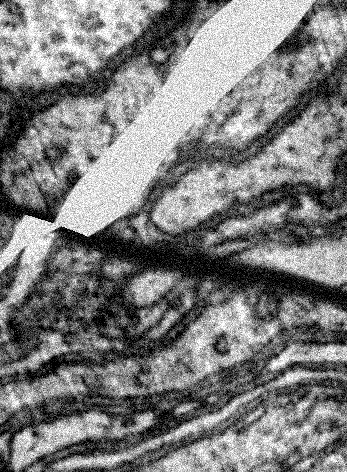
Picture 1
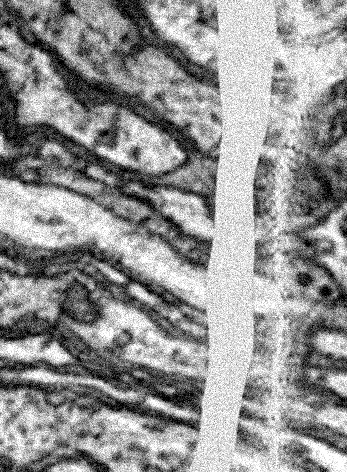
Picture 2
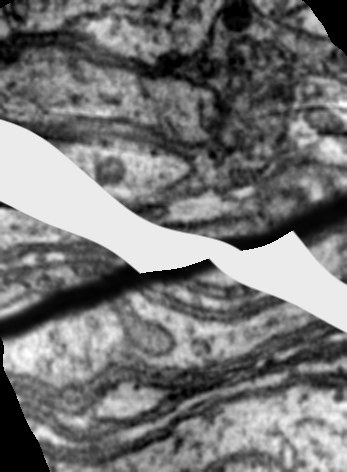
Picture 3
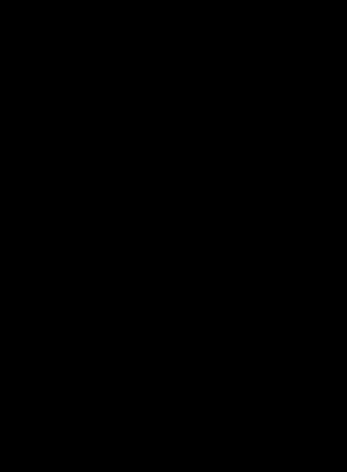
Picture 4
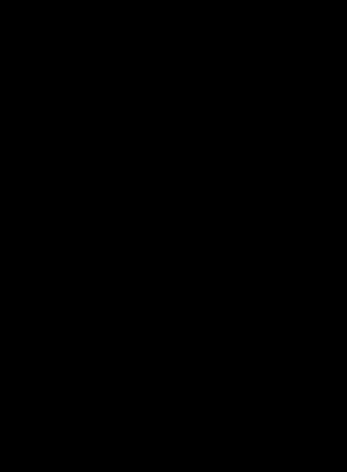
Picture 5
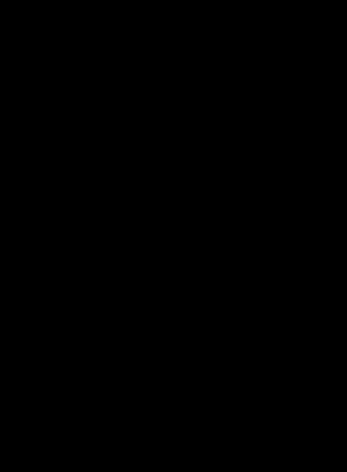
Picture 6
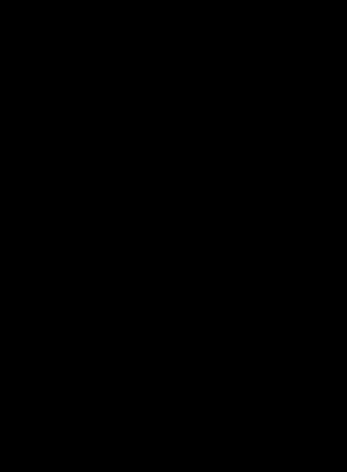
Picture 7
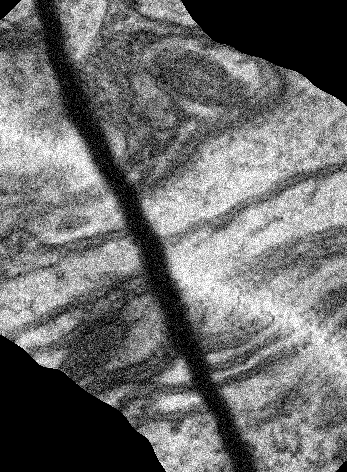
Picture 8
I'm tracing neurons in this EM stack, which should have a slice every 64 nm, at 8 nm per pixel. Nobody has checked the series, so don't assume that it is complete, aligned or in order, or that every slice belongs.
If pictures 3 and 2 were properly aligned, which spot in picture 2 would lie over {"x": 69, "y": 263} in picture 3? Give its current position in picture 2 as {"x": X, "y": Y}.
{"x": 67, "y": 155}

